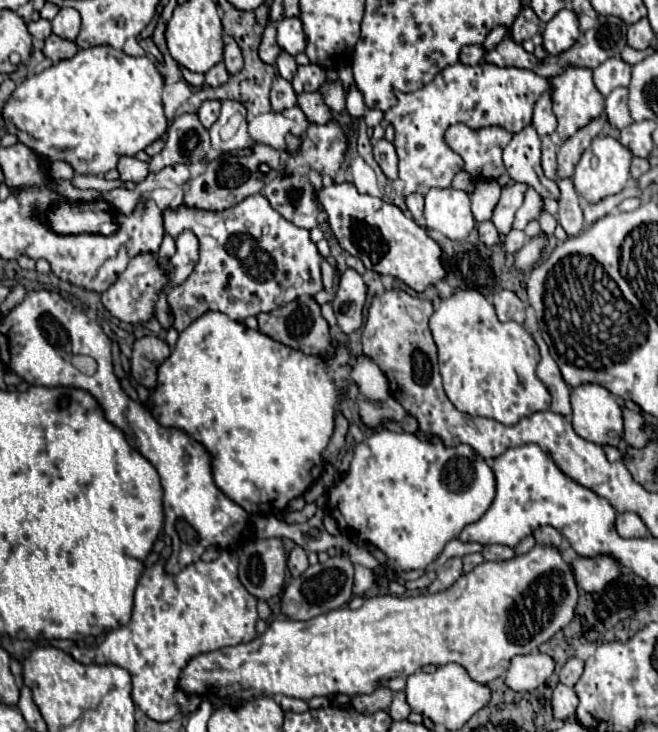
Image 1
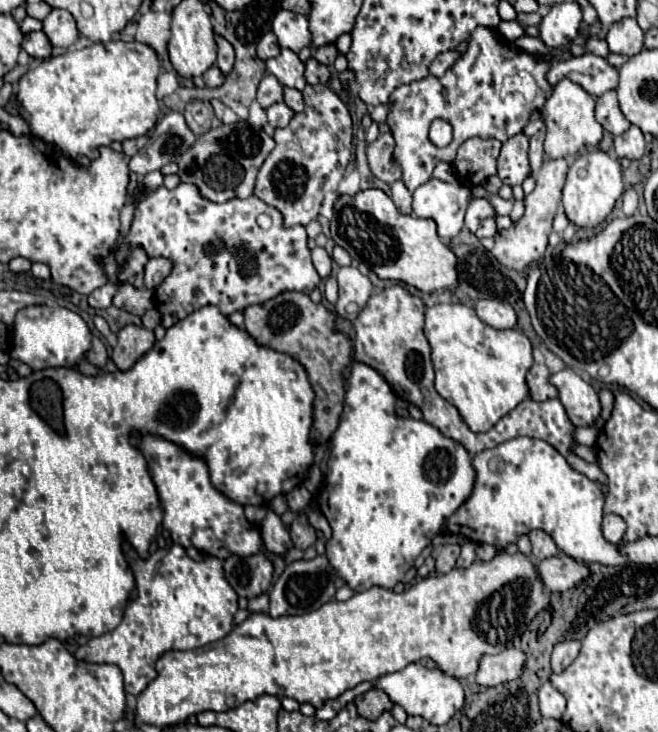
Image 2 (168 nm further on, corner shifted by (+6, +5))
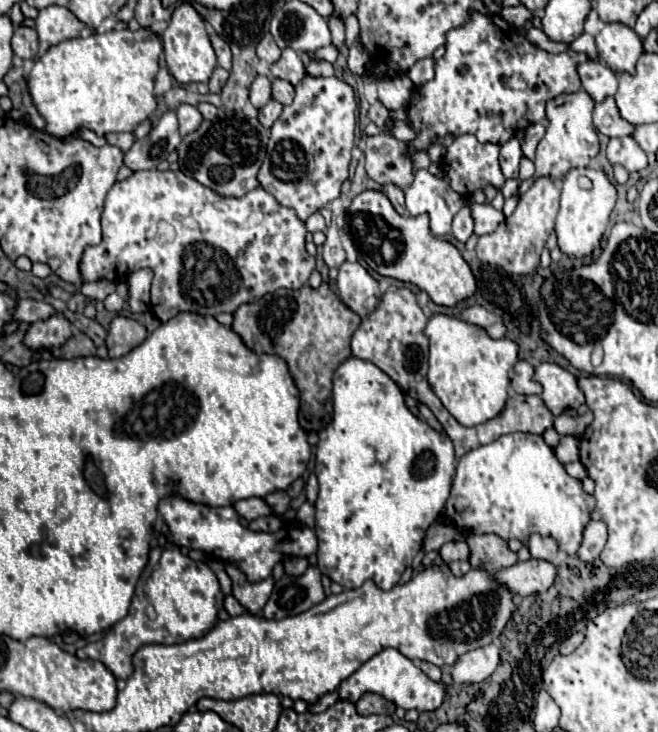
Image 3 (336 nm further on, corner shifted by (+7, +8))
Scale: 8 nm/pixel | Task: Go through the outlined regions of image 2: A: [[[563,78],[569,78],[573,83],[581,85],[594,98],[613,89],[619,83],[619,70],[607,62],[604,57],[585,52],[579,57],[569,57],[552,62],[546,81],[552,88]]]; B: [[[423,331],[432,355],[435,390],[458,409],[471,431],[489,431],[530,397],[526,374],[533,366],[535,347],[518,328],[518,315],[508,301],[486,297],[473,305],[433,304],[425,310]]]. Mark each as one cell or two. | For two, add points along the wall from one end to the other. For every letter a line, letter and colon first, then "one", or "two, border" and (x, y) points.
A: one
B: two, border (473, 305), (476, 314), (493, 327), (499, 329), (517, 328)

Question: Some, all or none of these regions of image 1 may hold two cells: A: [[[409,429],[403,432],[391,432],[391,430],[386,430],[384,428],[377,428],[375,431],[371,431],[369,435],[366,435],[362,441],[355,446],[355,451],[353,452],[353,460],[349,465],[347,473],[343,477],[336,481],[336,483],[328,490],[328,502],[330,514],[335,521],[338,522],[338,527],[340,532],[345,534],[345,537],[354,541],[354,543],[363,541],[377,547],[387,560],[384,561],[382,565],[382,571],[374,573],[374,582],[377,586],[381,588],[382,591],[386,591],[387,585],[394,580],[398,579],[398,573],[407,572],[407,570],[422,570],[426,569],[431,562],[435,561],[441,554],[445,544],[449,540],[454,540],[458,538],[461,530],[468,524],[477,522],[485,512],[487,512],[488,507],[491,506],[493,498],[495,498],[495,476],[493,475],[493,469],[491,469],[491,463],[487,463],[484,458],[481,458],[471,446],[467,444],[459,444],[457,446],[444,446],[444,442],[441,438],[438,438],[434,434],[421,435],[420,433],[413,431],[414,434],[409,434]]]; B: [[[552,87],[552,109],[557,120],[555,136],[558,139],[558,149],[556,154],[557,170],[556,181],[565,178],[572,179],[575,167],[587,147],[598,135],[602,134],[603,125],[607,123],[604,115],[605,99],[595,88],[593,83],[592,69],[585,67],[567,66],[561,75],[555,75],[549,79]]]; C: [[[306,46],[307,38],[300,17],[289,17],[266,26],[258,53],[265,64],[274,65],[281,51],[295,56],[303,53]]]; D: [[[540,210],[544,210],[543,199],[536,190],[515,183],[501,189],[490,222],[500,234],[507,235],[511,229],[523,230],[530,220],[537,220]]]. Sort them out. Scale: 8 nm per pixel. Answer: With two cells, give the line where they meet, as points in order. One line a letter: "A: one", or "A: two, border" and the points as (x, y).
A: one
B: two, border (603, 115), (592, 119), (559, 143)
C: two, border (276, 23), (275, 38), (282, 50)
D: two, border (527, 186), (523, 193), (522, 202), (514, 214), (512, 228)

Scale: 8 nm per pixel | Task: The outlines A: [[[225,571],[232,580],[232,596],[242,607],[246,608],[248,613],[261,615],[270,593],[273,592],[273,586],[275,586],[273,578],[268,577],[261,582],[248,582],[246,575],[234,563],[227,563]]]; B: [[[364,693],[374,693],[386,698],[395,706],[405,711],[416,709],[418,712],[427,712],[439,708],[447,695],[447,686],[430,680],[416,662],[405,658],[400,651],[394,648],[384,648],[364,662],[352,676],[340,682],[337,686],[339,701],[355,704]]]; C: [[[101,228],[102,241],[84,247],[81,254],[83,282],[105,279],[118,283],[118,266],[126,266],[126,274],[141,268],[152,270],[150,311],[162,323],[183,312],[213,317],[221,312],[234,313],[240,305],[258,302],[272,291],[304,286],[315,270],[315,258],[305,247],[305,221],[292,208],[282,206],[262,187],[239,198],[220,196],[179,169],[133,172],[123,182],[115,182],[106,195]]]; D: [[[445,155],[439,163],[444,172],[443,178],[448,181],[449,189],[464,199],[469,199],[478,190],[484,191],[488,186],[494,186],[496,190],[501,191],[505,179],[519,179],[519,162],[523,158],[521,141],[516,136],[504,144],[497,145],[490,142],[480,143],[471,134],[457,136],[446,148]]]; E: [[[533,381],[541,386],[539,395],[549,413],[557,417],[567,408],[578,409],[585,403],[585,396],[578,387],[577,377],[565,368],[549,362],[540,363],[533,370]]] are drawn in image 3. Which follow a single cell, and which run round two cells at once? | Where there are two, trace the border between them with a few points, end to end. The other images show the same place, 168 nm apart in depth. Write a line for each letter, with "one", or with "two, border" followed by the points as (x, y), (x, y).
A: one
B: one
C: one
D: two, border (499, 145), (498, 165), (501, 174), (505, 178)
E: one

